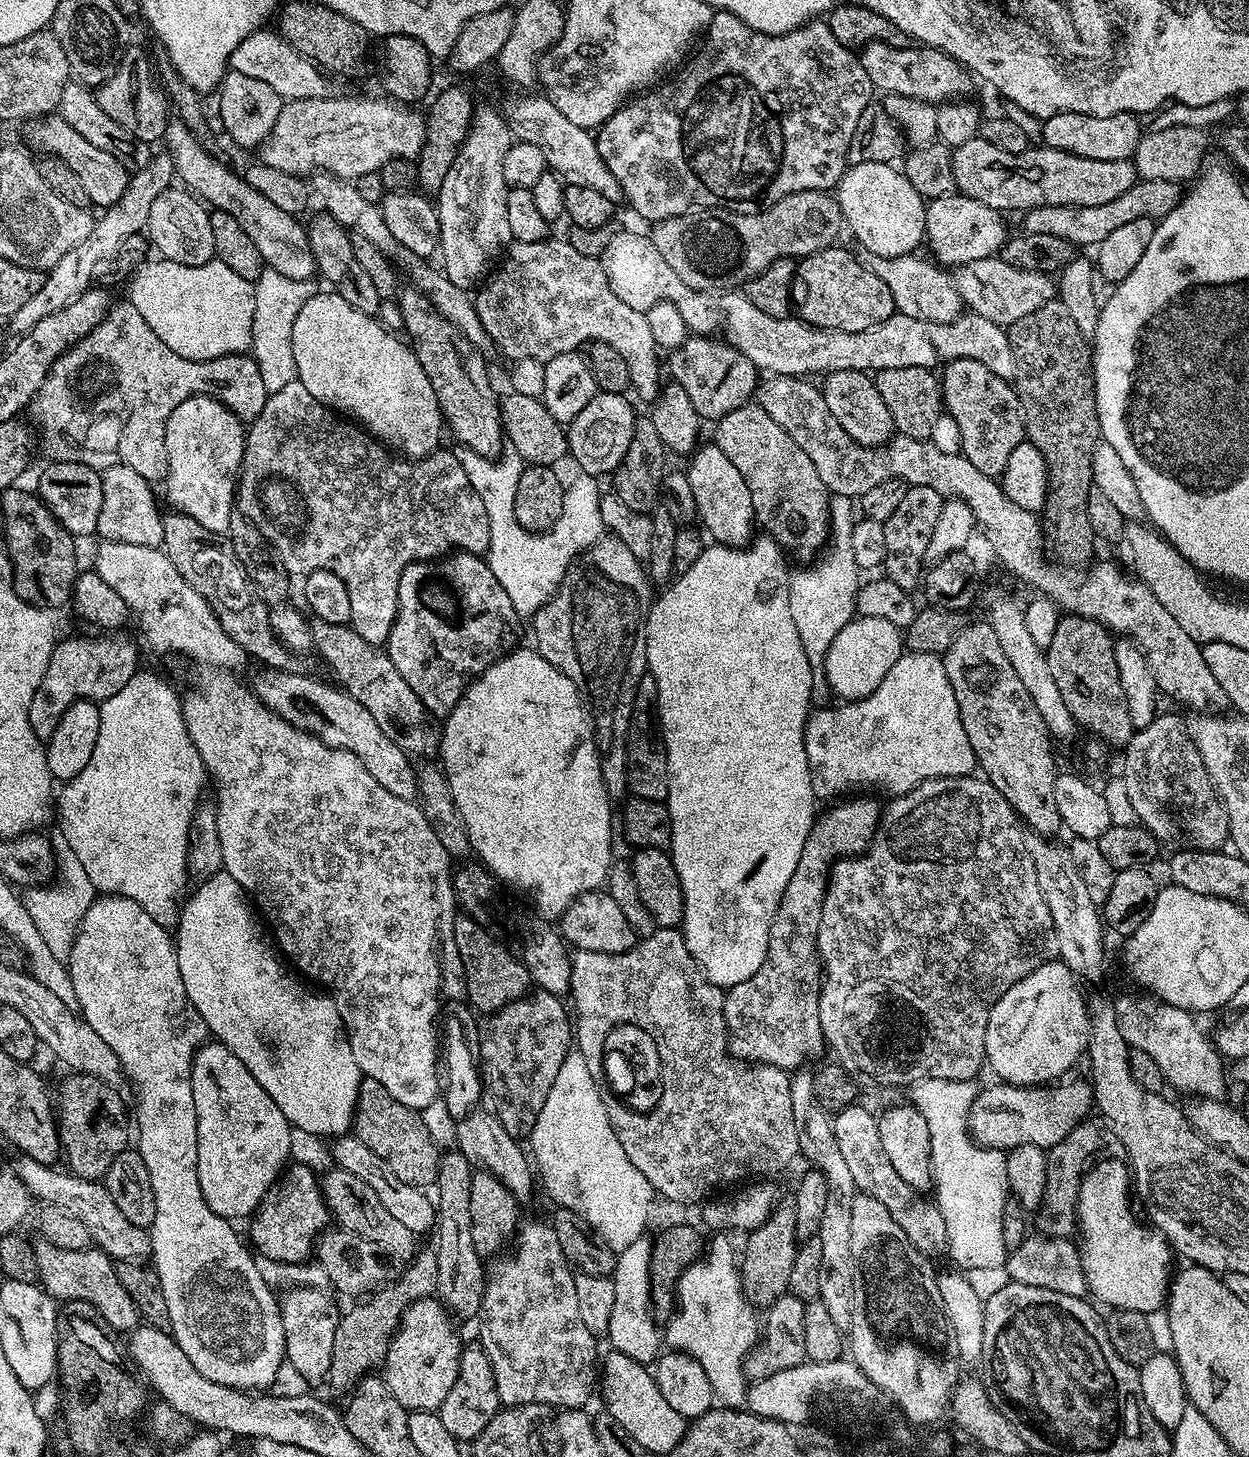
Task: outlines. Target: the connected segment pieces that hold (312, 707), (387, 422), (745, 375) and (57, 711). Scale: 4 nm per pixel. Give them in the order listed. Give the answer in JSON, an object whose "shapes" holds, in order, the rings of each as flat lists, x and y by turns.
{"shapes":[[[260,671,264,672,257,674,256,681,251,681,250,687,271,712,304,732,315,733,323,744,329,744,331,748,350,750,350,754,354,754,354,758,370,770,374,782,386,786,390,794,398,794,398,798,403,800,417,799,417,769,412,766,410,756,382,734,373,715,350,693,335,683,327,684,324,680,315,680,300,672]],[[335,290,326,291,313,294,294,321,296,379,306,386,306,390,310,390,310,394,314,394,314,398,318,398,318,402,351,418,389,449,408,458,429,456,431,452,437,451,441,447,440,428,442,432,438,398,434,398,434,386,430,386,430,378,426,378,426,370,422,370,411,347,403,339,400,341,394,333,387,332,376,316,356,310]],[[692,334,686,342,682,342,682,346,671,349,669,356,672,357,669,360,667,357,666,368,672,371,671,379,686,390,686,398,690,398,694,410,698,410,705,421,720,420,730,414,730,410,744,407,755,397,758,370,754,362,723,339]],[[92,634,96,636,76,636,73,640,61,639,50,654,46,674,34,690,34,698,28,707,30,726,41,742,47,742,54,734,56,723,62,718,65,710,79,700,99,702,118,694,138,670,136,664,140,656,136,653,136,644,124,634]]]}

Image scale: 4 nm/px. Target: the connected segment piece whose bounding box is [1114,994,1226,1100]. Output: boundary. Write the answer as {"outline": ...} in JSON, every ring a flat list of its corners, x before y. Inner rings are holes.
{"outline":[[1151,994,1115,997,1116,1015,1120,1018,1122,1038,1132,1048,1141,1048,1162,1070,1165,1081,1180,1092,1189,1092,1189,1097,1219,1100,1225,1094,1226,1060,1216,1051,1215,1043,1204,1037,1196,1025,1197,1017,1178,1006,1170,1006]]}

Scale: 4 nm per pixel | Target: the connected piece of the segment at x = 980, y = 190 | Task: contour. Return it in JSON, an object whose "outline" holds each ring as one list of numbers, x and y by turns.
{"outline":[[975,138,953,147,951,154,957,189,963,195,974,198,1002,214,1020,214,1029,208,1042,206,1103,206,1104,203,1114,202,1114,198,1126,194,1126,190,1130,190,1130,186,1134,186,1138,179,1132,160,1102,162,1102,158,1082,158,1078,154,1054,150,1047,146,1029,146,1022,154,1006,154,1006,150,998,150,998,146,990,146,990,142]]}

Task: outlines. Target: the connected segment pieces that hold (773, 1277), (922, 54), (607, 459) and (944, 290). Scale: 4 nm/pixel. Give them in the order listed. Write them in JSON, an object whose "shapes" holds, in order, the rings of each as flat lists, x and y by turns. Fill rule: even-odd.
{"shapes":[[[781,1199,772,1209,772,1215,747,1233,748,1241,739,1257,740,1281,746,1298,757,1310,771,1308,773,1302,788,1292,790,1269,794,1266,798,1241,796,1238,796,1206,791,1199]],[[875,40,863,46,859,57,873,87,884,94,902,95,937,105,967,97,964,95,972,90,972,78,967,69,952,56,931,45,896,48]],[[597,391,586,407,578,413,571,424,567,425,568,450,571,459,576,459,576,464,584,472,592,476,604,476,615,472,616,468,626,458,626,450,630,450,630,442,634,438,634,426,638,413,632,409,629,397,623,392]],[[920,254,898,258,872,256,870,267,874,274,878,274,878,278,882,278,882,282,886,282,899,315,939,324,957,320,962,315,962,301,958,290,952,285,952,277,943,267,929,260,923,260]]]}

